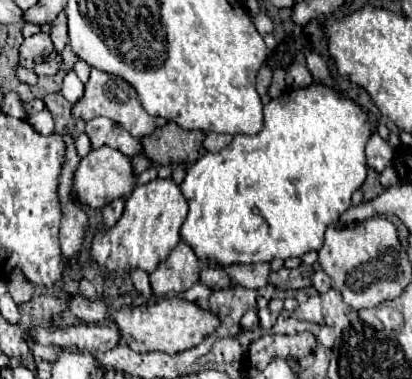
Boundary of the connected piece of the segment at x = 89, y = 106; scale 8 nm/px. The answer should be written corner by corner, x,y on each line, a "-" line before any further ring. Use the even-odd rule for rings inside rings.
91,68
89,82
85,84
85,96
75,104
73,116
83,118
83,120
91,120
91,118
97,118
97,116
107,116
113,122
121,124
135,138
143,138
143,136
151,134
153,130
157,130
159,126
165,124
165,120
161,120
161,118
151,116
151,114
145,112
145,108
141,106
139,96
137,96
137,92
135,92
133,86
129,86
123,78
105,74
101,70
97,70
97,68

